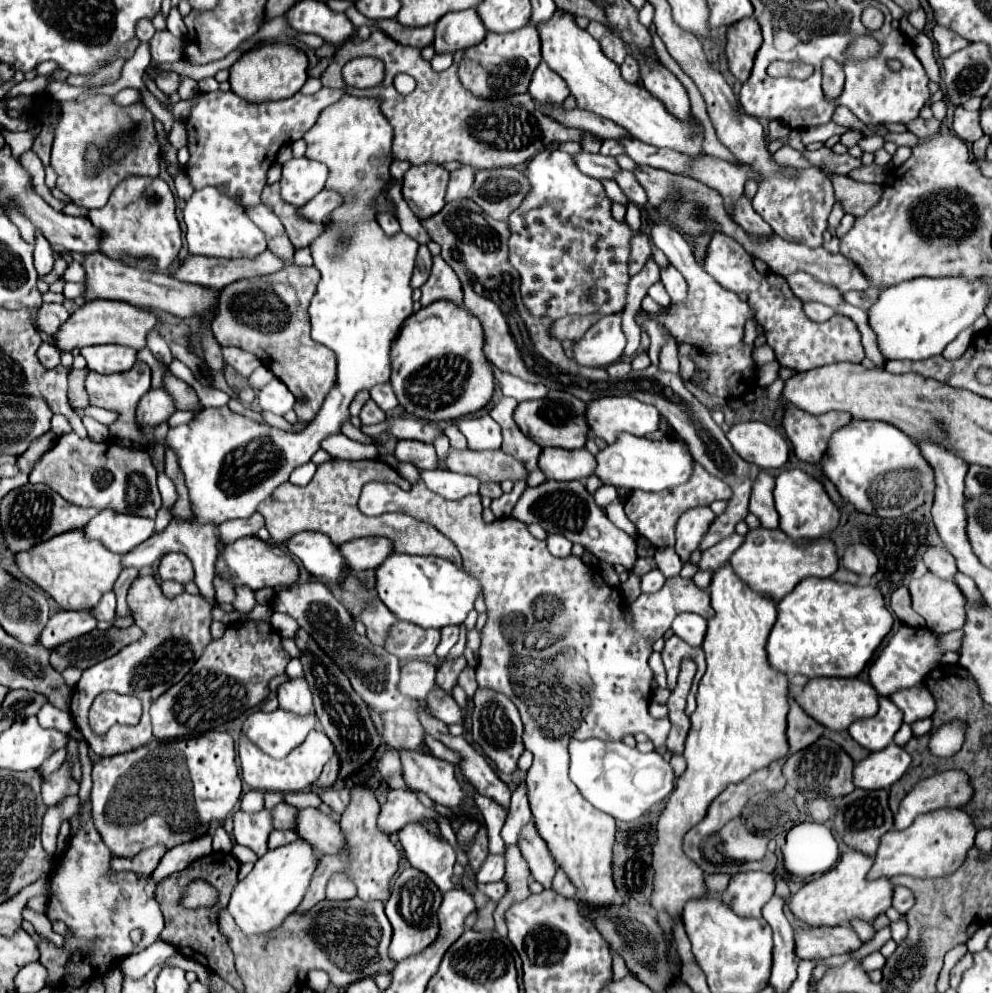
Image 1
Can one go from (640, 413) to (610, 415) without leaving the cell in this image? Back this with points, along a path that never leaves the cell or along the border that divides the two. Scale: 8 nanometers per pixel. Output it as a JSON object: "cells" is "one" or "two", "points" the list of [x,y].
{"cells":"one","points":[[619,414]]}

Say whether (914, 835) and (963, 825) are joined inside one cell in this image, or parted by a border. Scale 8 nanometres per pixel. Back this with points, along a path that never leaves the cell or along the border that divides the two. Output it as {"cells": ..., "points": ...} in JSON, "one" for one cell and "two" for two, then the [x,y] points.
{"cells":"one","points":[[937,823]]}

